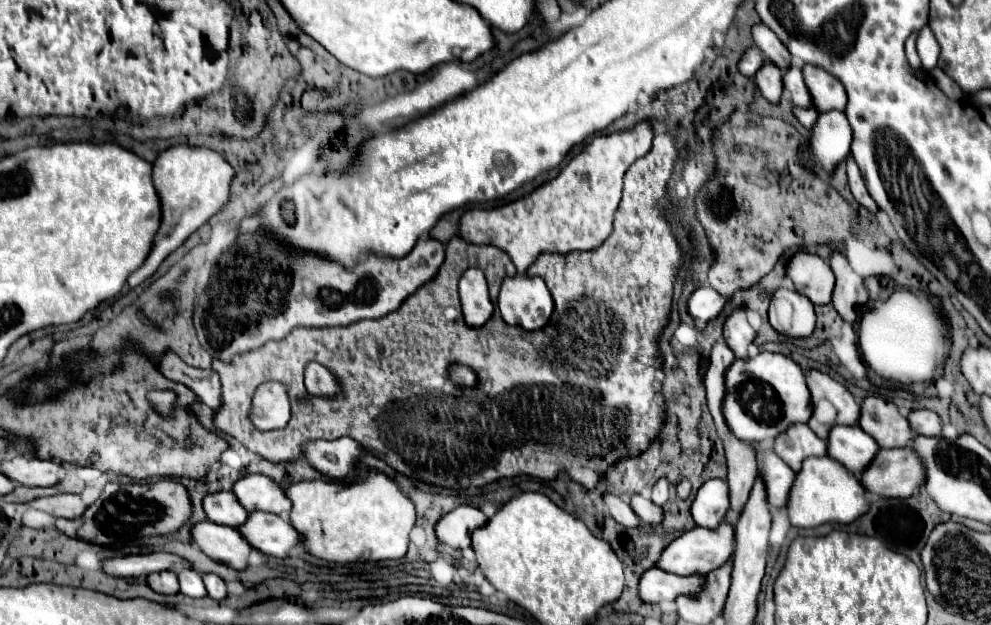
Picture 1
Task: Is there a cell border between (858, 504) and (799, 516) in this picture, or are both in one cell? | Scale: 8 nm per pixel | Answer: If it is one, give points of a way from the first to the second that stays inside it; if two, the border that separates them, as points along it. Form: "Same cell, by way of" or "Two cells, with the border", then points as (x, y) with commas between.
Same cell, by way of (826, 496)

